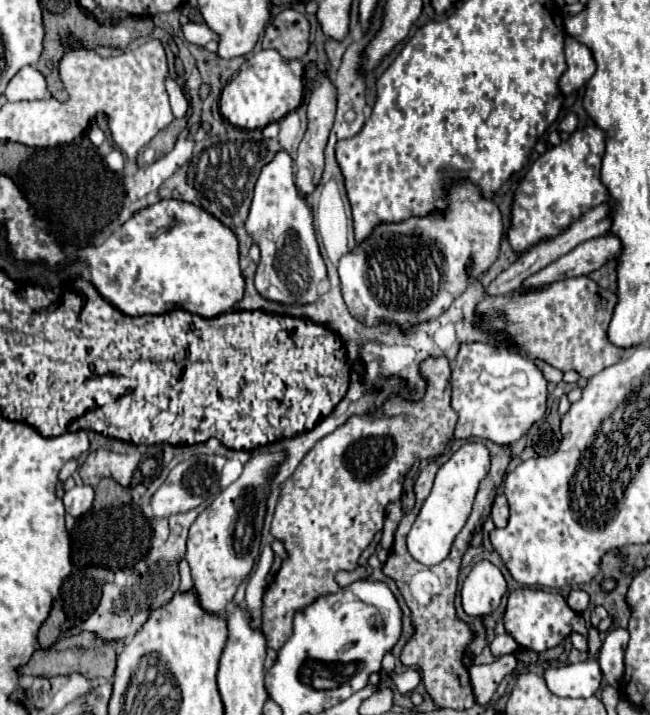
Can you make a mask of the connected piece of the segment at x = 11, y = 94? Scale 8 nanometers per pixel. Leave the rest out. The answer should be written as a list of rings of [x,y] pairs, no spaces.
[[[26,66],[22,68],[8,84],[4,96],[8,102],[18,102],[18,100],[40,100],[46,98],[46,80],[44,74],[36,66]]]

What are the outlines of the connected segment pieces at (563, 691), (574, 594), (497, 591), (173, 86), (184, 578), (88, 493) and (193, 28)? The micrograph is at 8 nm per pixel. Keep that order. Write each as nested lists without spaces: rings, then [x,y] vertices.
[[[584,660],[566,666],[548,666],[544,670],[546,686],[556,696],[588,698],[594,696],[602,682],[602,672],[596,660]]]
[[[574,588],[574,590],[568,594],[568,600],[570,600],[570,606],[576,608],[578,612],[586,610],[586,606],[588,606],[588,594],[586,594],[584,590],[580,590],[580,588]]]
[[[482,560],[472,568],[462,584],[462,608],[468,616],[482,618],[500,606],[504,594],[506,580],[502,572],[494,564]]]
[[[168,76],[166,80],[166,88],[168,88],[168,94],[170,94],[170,106],[172,106],[172,112],[176,118],[182,118],[186,114],[186,108],[188,108],[188,102],[182,94],[182,90],[178,88],[178,84]]]
[[[184,558],[180,560],[178,570],[180,570],[180,590],[188,590],[188,588],[190,588],[190,584],[192,584],[192,578],[190,578],[190,568],[188,568],[188,562],[186,562]]]
[[[86,484],[74,486],[72,490],[68,490],[64,494],[62,500],[64,500],[66,512],[78,518],[78,516],[82,516],[82,514],[86,514],[90,510],[92,500],[94,500],[94,490],[92,490],[92,486],[86,486]]]
[[[184,22],[182,34],[190,44],[196,44],[196,46],[204,46],[210,40],[218,40],[218,36],[206,24],[196,24],[196,22]]]

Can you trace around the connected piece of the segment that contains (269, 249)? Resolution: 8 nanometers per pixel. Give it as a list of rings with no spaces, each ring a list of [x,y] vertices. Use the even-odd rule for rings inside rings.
[[[278,152],[274,160],[262,168],[254,188],[246,230],[260,246],[262,254],[256,270],[258,294],[280,304],[316,302],[316,286],[326,278],[326,266],[316,242],[310,204],[296,190],[294,164],[288,152]]]

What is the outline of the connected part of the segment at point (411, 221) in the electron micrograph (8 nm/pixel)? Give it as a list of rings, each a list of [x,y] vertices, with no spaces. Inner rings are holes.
[[[468,178],[462,182],[452,182],[446,200],[446,210],[434,210],[428,212],[428,216],[410,216],[402,222],[378,224],[368,238],[364,238],[352,252],[346,252],[340,258],[338,274],[342,282],[342,296],[350,314],[358,322],[364,326],[378,326],[380,322],[386,322],[400,328],[400,332],[408,332],[422,322],[436,320],[496,262],[504,226],[494,200],[486,198]],[[468,260],[472,260],[472,272],[476,272],[472,280],[468,280]]]

